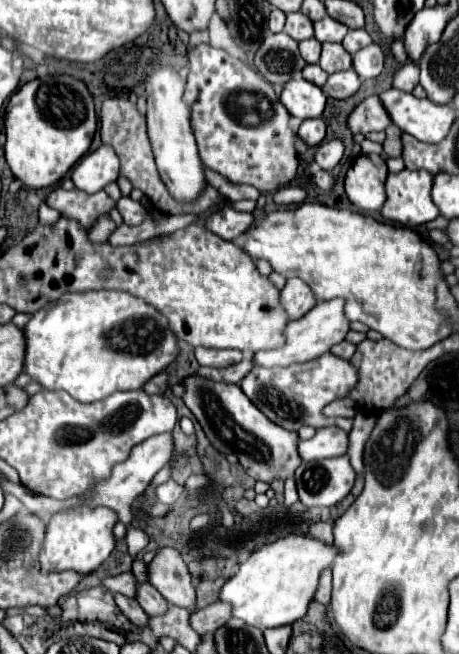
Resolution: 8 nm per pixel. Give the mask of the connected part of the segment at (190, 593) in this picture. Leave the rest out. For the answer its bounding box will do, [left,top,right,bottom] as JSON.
[148,548,196,614]

